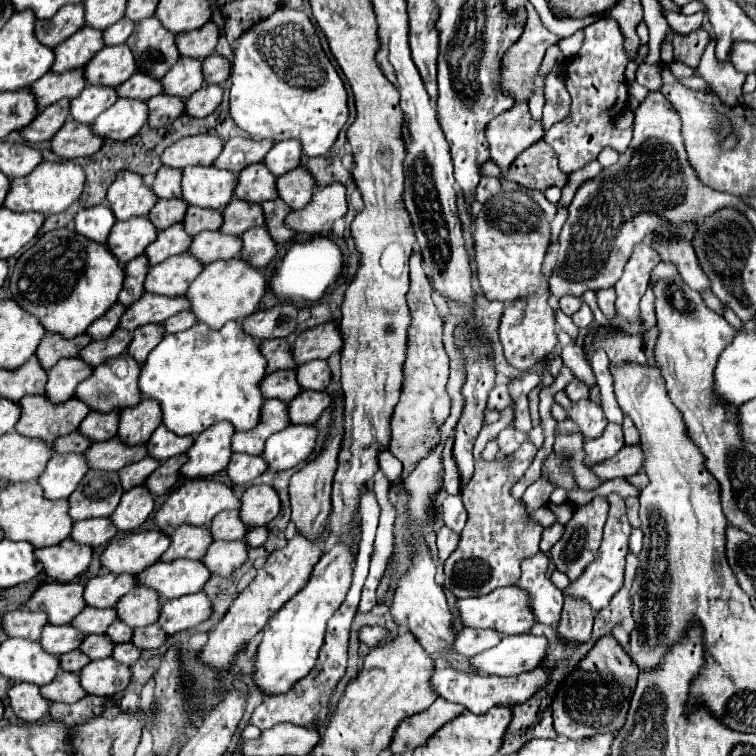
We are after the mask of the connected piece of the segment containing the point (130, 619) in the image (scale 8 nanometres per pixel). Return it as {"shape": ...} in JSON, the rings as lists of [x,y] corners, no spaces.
{"shape":[[[133,588],[121,600],[115,604],[117,618],[127,624],[129,628],[141,628],[149,626],[157,620],[161,604],[157,598],[157,592],[151,588]]]}

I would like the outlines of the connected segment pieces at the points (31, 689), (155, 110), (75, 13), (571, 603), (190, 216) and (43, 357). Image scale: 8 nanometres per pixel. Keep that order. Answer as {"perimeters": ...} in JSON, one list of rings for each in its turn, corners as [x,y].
{"perimeters":[[[[13,684],[7,694],[15,716],[29,724],[37,722],[47,712],[49,702],[39,694],[39,686],[35,684]]],[[[159,94],[159,96],[153,96],[151,100],[147,100],[147,106],[149,106],[147,126],[161,128],[161,126],[169,126],[177,116],[183,114],[185,100]]],[[[67,4],[57,12],[57,16],[53,16],[53,20],[37,20],[35,36],[41,44],[55,48],[83,26],[85,24],[81,20],[81,4]]],[[[563,590],[563,596],[565,596],[565,604],[563,604],[563,616],[561,616],[561,624],[557,626],[557,632],[563,640],[585,642],[593,626],[591,606],[583,598],[569,596],[567,590]]],[[[187,208],[183,228],[189,236],[197,236],[203,230],[219,230],[221,212],[209,212],[207,208]]],[[[45,334],[35,356],[39,358],[41,368],[49,370],[53,364],[57,364],[61,358],[71,358],[77,356],[81,348],[85,348],[91,342],[91,338],[87,336],[75,336],[73,340],[61,340],[61,336],[53,336],[53,334]]]]}

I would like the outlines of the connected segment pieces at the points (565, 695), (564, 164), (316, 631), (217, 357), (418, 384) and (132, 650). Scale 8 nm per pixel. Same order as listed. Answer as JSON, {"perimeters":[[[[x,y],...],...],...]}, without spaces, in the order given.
{"perimeters":[[[[613,636],[597,640],[577,668],[561,682],[553,700],[553,724],[559,736],[571,740],[591,738],[605,732],[617,732],[625,724],[629,700],[637,684],[639,666],[615,642]]],[[[601,16],[595,24],[585,28],[583,48],[565,70],[565,86],[571,94],[571,114],[559,124],[553,124],[553,128],[543,138],[555,150],[561,172],[571,174],[583,168],[607,146],[619,154],[627,150],[631,132],[615,128],[615,118],[623,112],[627,102],[627,82],[623,76],[625,66],[627,56],[623,50],[623,34],[619,24],[611,16]]],[[[337,540],[335,546],[321,556],[321,560],[315,564],[309,582],[303,590],[299,590],[283,608],[277,612],[269,628],[261,636],[261,644],[257,648],[257,664],[253,680],[265,694],[277,694],[287,692],[297,680],[309,674],[309,670],[315,666],[323,638],[325,628],[333,612],[341,606],[341,600],[345,600],[345,592],[351,586],[353,576],[353,564],[355,564],[355,552],[353,544]]],[[[195,324],[177,334],[165,334],[165,338],[157,344],[157,348],[149,354],[139,374],[139,390],[143,398],[155,400],[161,406],[163,424],[167,430],[177,436],[197,436],[213,422],[227,420],[235,426],[237,432],[251,430],[259,420],[259,410],[263,404],[263,396],[259,392],[259,382],[265,376],[265,358],[259,352],[259,346],[249,334],[241,332],[241,324],[225,324],[219,330],[205,328]]],[[[413,254],[409,260],[411,266],[411,288],[407,292],[407,304],[411,308],[413,322],[409,326],[409,360],[407,360],[407,384],[401,388],[401,400],[393,410],[391,420],[391,440],[389,452],[403,462],[405,476],[415,468],[417,460],[433,446],[433,440],[439,432],[439,426],[449,416],[449,396],[445,390],[449,378],[449,356],[443,348],[441,328],[443,322],[437,316],[433,304],[433,288],[423,270],[421,254]]],[[[127,642],[127,644],[117,644],[115,648],[113,648],[113,654],[111,654],[117,662],[121,662],[121,664],[125,664],[125,666],[131,666],[131,664],[135,664],[137,662],[137,658],[141,656],[141,650],[137,648],[137,646],[133,646],[131,642]]]]}

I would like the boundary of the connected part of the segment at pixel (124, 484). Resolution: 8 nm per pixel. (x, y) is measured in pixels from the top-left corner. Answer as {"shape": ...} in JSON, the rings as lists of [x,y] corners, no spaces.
{"shape":[[[151,456],[135,462],[135,464],[129,464],[125,468],[119,470],[119,482],[121,482],[121,488],[127,492],[129,488],[133,486],[139,486],[145,482],[145,478],[159,466],[161,462],[159,460],[153,460]]]}

